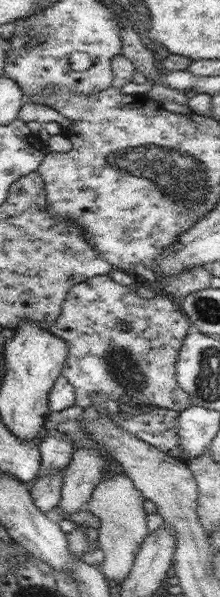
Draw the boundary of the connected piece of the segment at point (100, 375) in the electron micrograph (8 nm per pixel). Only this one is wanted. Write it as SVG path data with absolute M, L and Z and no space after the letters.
M107 273L94 276L71 288L50 331L68 342L69 352L62 375L73 385L76 405L87 409L92 406L92 394L103 392L115 402L127 399L144 409L155 405L183 411L191 406L191 401L177 383L176 362L181 345L191 329L189 317L180 308L178 300L167 294L157 295L149 300L143 299L137 294L135 285L123 286Z

